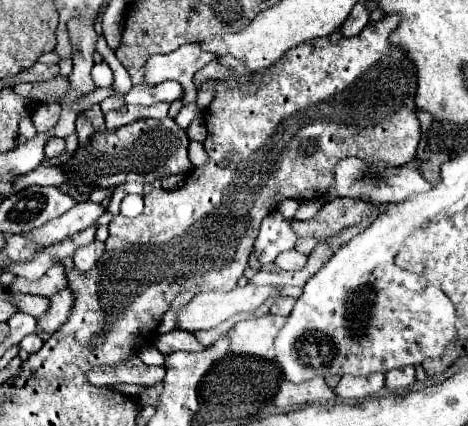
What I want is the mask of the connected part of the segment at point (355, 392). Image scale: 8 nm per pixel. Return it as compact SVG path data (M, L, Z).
M371 374L371 376L341 376L337 388L335 388L335 394L343 400L351 400L351 402L357 402L357 400L365 400L369 396L377 396L381 392L381 388L385 386L385 376L383 374Z

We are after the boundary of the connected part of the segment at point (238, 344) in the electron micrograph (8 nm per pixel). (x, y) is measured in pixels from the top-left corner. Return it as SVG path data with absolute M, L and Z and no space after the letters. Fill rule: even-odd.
M271 314L239 322L231 330L231 350L235 354L251 354L273 360L275 358L273 340L277 332L283 328L283 324L285 318Z

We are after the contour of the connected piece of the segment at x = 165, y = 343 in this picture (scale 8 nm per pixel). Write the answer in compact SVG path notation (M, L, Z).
M167 332L167 334L161 334L157 340L155 340L155 346L161 354L171 354L171 352L177 352L177 350L185 350L185 352L197 352L197 350L203 350L203 346L197 342L197 338L189 332Z

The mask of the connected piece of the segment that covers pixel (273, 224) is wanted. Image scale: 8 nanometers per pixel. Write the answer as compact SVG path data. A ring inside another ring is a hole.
M275 210L263 218L253 252L257 254L261 264L271 264L281 252L295 248L295 244L297 236L291 224L283 218L281 212Z

